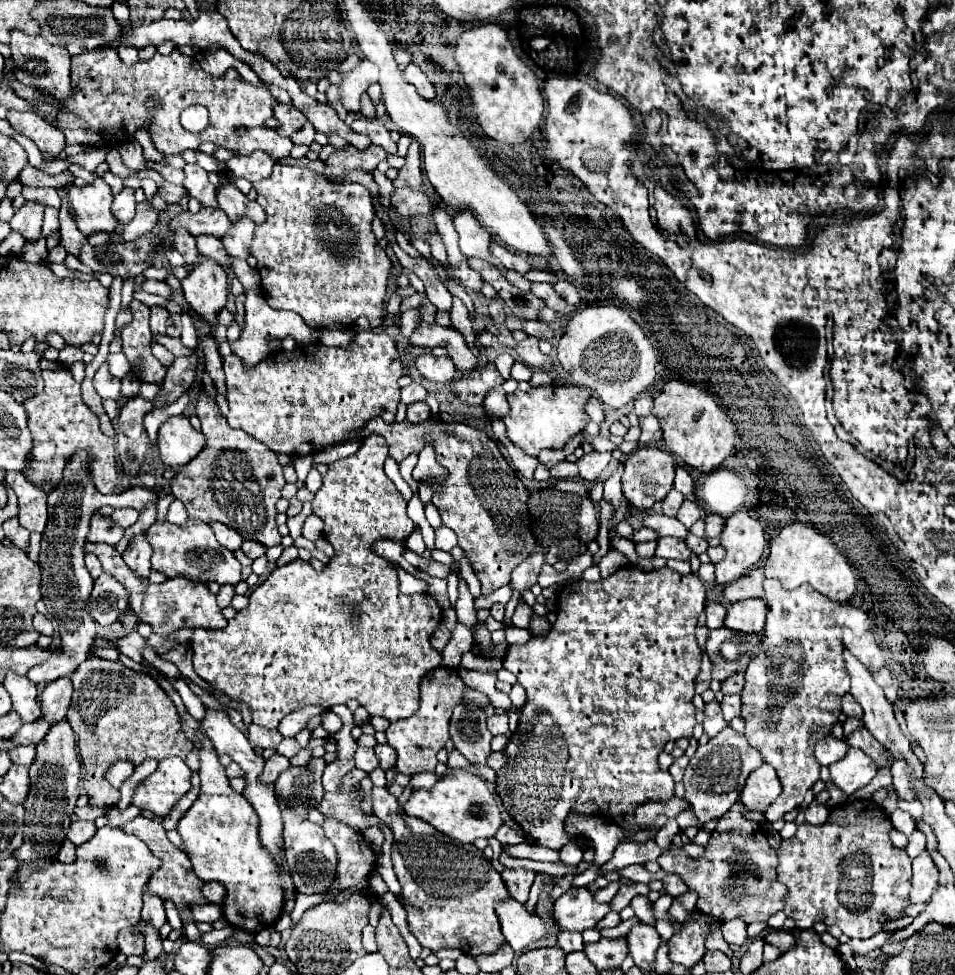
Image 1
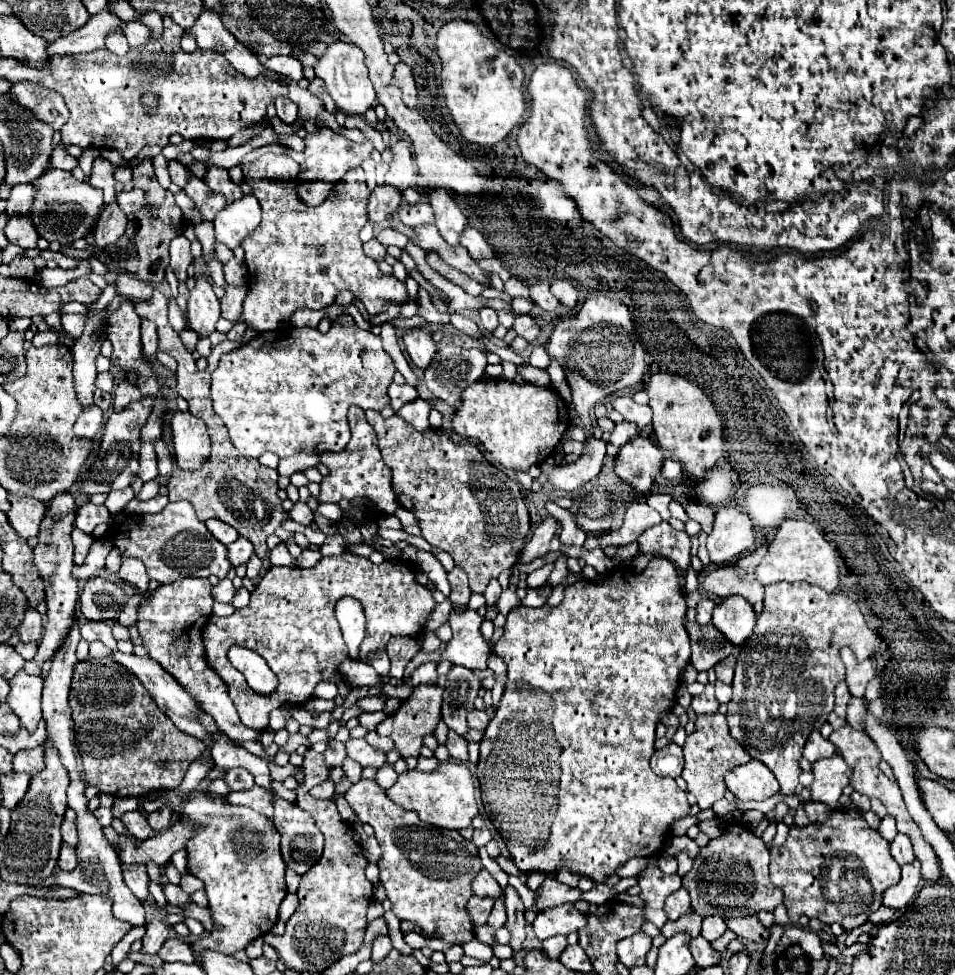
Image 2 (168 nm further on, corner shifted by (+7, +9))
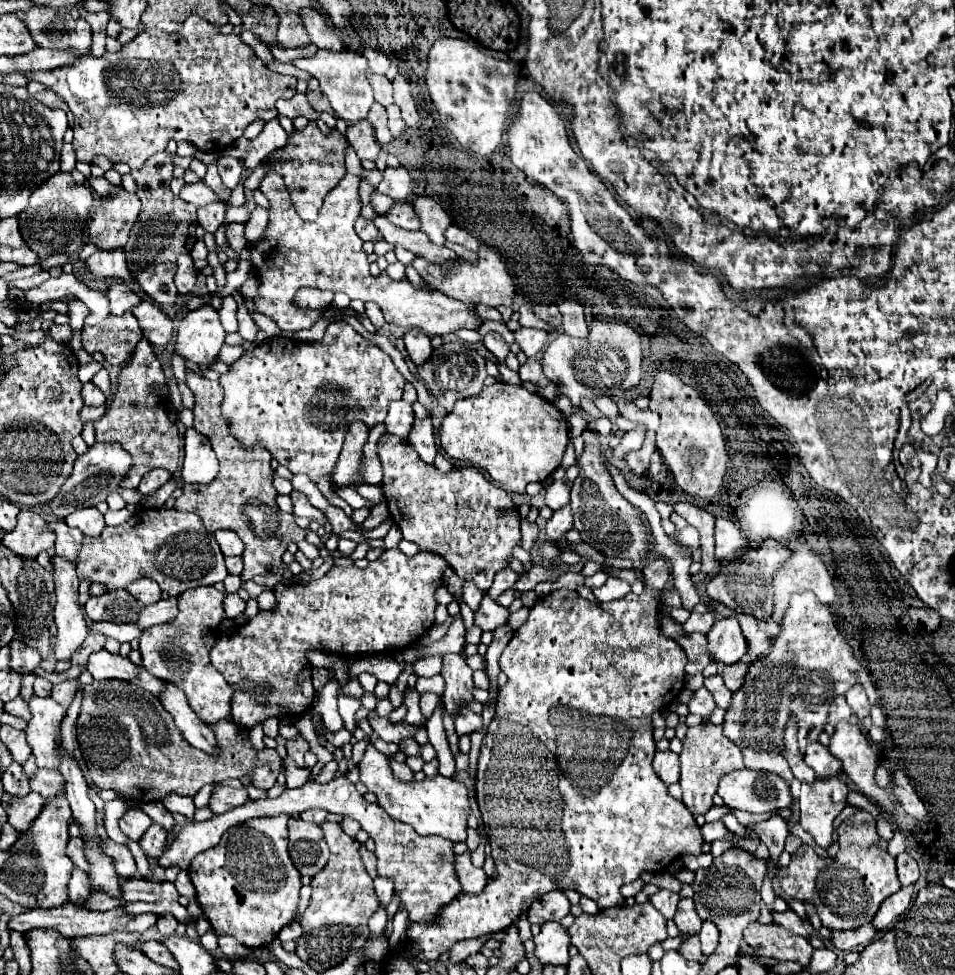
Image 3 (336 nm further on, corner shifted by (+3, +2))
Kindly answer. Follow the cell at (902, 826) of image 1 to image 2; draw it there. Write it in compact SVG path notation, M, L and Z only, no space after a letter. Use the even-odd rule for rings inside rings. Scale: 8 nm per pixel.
M886 815L886 817L882 819L880 827L878 827L878 833L880 833L882 837L886 837L888 841L892 841L892 839L898 835L898 829L896 829L896 821L894 821L894 817Z

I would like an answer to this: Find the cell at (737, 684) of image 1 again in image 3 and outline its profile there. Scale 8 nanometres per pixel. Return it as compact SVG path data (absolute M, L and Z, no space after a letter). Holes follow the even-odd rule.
M736 662L736 664L728 664L722 668L722 678L724 678L724 684L736 692L742 682L744 682L744 674L746 674L746 662Z

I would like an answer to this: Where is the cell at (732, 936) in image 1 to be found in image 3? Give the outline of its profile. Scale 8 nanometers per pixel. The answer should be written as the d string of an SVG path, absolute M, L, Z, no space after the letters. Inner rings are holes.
M704 922L698 936L700 936L700 942L702 942L702 952L704 952L704 956L712 954L712 952L716 950L716 946L718 946L718 936L720 936L716 924L714 924L714 922Z

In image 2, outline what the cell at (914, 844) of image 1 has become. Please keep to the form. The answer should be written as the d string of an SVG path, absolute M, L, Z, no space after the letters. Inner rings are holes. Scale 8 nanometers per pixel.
M898 833L896 839L894 839L890 845L892 845L892 857L900 863L900 867L902 867L902 865L908 865L908 863L914 861L914 851L912 851L912 847L910 847L910 839L908 839L906 835Z

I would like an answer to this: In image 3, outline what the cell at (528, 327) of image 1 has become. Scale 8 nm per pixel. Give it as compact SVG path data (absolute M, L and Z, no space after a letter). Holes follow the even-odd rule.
M520 328L514 332L518 346L522 348L522 352L532 358L536 354L540 354L544 350L544 346L548 344L548 332L546 330L534 330L534 328Z

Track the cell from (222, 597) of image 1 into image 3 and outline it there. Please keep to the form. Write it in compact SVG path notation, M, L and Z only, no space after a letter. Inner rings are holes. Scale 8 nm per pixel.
M226 594L226 598L224 598L224 612L226 612L228 618L240 616L244 612L244 606L246 606L246 602L238 594Z

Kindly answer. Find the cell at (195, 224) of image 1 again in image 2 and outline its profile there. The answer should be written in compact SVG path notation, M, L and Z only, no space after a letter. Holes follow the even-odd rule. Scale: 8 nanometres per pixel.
M142 189L122 191L118 193L116 201L118 201L118 205L122 207L122 211L124 211L126 215L130 215L130 213L134 213L134 211L138 211L140 207L146 205L146 201L144 201L144 191L142 191Z

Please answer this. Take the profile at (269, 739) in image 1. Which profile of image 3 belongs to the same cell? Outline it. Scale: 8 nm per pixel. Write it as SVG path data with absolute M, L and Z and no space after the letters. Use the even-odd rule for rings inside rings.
M198 588L186 590L186 594L178 596L178 616L168 624L158 624L142 630L140 634L140 654L142 666L150 670L150 674L162 678L184 690L192 710L206 724L218 724L220 720L232 720L230 698L236 692L236 686L228 684L224 676L210 662L210 646L220 636L220 622L224 618L222 600L224 592L216 588Z

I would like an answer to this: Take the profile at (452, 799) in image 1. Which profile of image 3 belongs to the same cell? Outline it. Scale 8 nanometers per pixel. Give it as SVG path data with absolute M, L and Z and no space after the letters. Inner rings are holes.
M368 744L358 768L360 768L360 782L364 782L366 788L378 796L378 804L394 820L410 824L422 836L436 834L442 838L450 838L452 842L466 840L468 830L466 818L470 814L470 796L466 784L458 782L456 778L446 778L440 774L434 778L424 778L420 782L416 780L400 782L394 778L390 759L374 750L372 744Z

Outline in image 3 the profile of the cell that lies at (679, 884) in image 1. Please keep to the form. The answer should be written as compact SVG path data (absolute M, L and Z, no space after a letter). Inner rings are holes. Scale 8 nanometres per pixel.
M658 890L656 894L652 894L650 896L650 904L666 918L666 920L670 920L672 916L674 916L674 912L676 912L676 904L680 902L680 896L676 894L676 892L672 892L672 890Z

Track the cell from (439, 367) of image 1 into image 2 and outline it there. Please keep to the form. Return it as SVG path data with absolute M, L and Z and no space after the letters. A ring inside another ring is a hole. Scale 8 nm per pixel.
M410 329L404 333L404 345L406 345L406 351L412 359L412 363L420 369L428 367L434 353L436 353L436 343L432 341L432 335L430 331L426 329Z

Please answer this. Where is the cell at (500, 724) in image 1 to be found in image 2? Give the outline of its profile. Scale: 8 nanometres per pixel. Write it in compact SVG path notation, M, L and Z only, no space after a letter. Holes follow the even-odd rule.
M472 709L466 719L468 719L468 727L470 729L480 729L480 731L484 731L488 727L488 723L490 723L488 713L486 711L478 711L478 709Z

